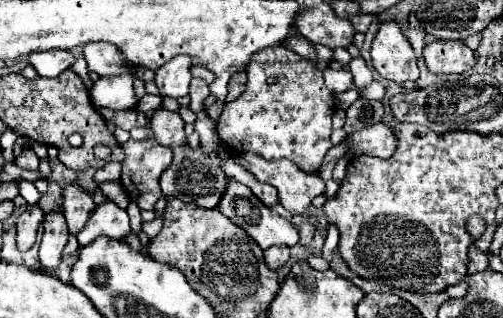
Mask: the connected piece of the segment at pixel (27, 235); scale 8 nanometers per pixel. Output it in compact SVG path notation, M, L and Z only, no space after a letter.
M28 205L24 209L24 213L18 217L16 223L16 231L18 231L18 249L20 251L28 251L34 241L36 241L36 233L38 233L38 225L44 219L44 211L40 205Z

